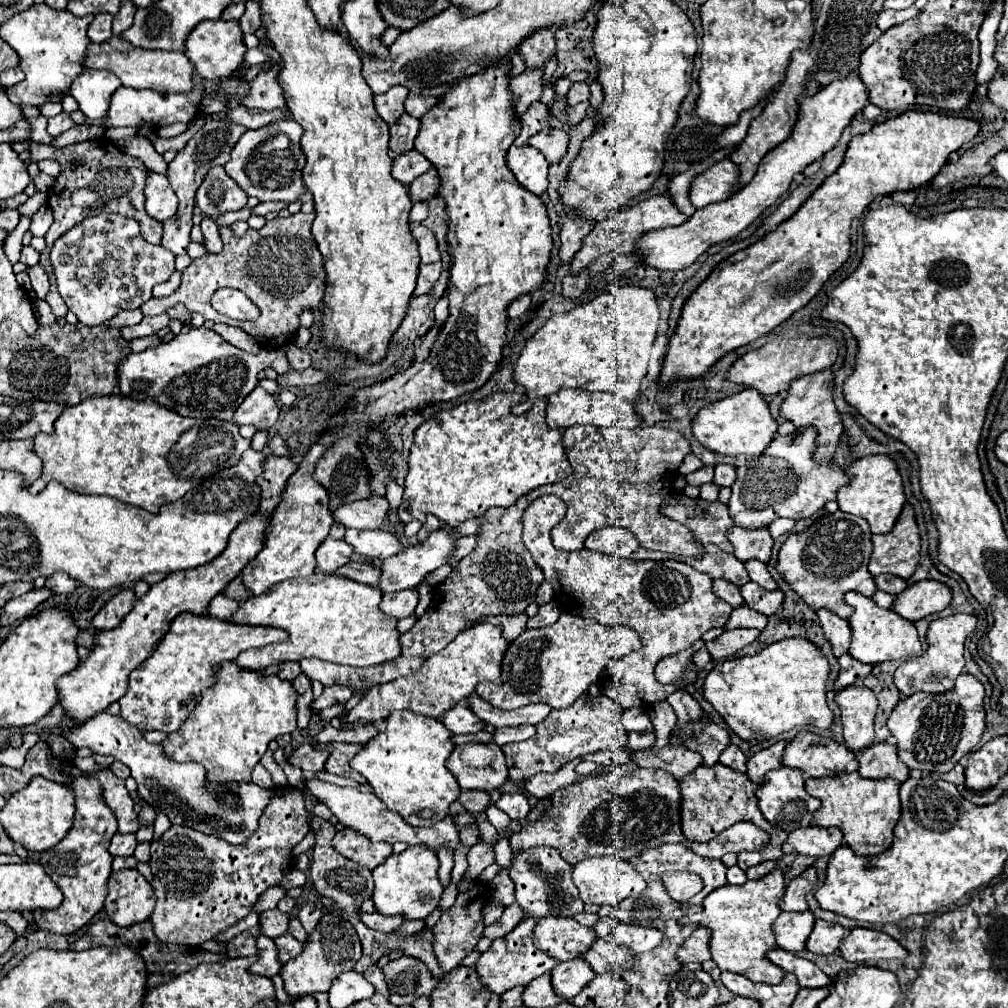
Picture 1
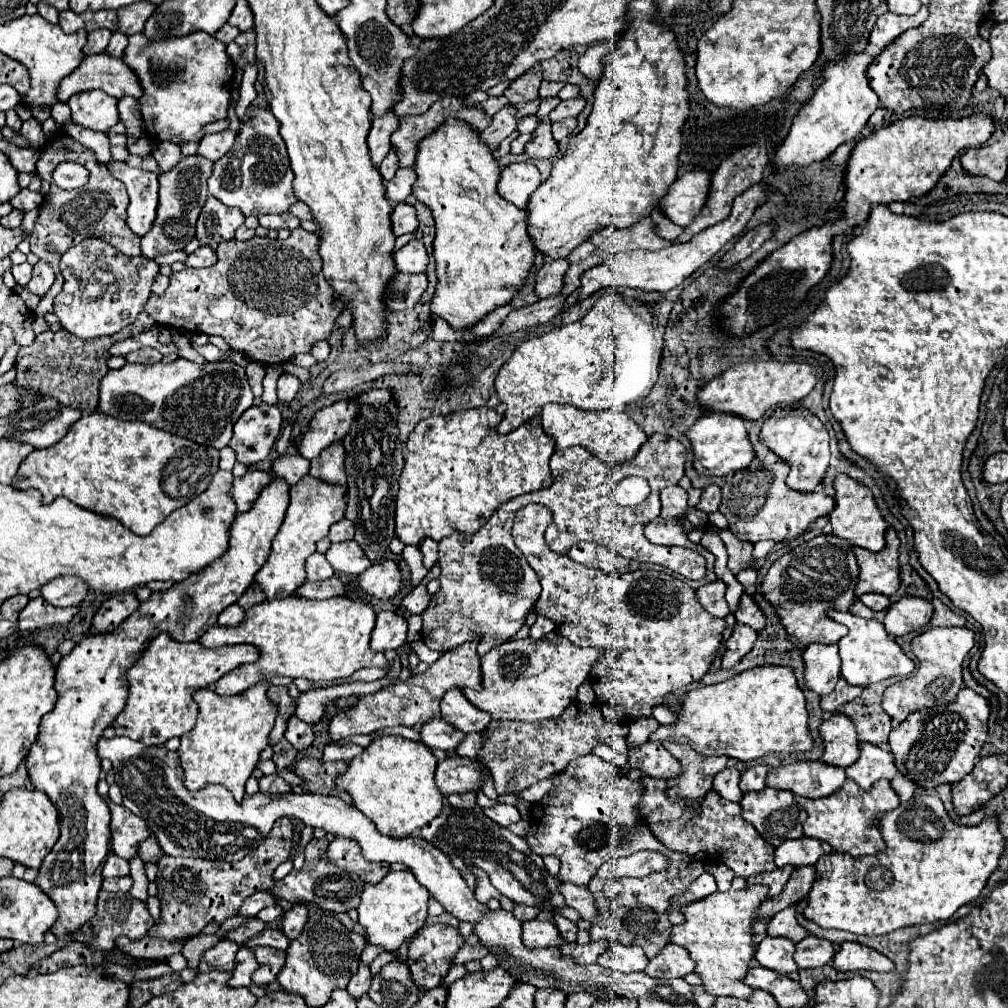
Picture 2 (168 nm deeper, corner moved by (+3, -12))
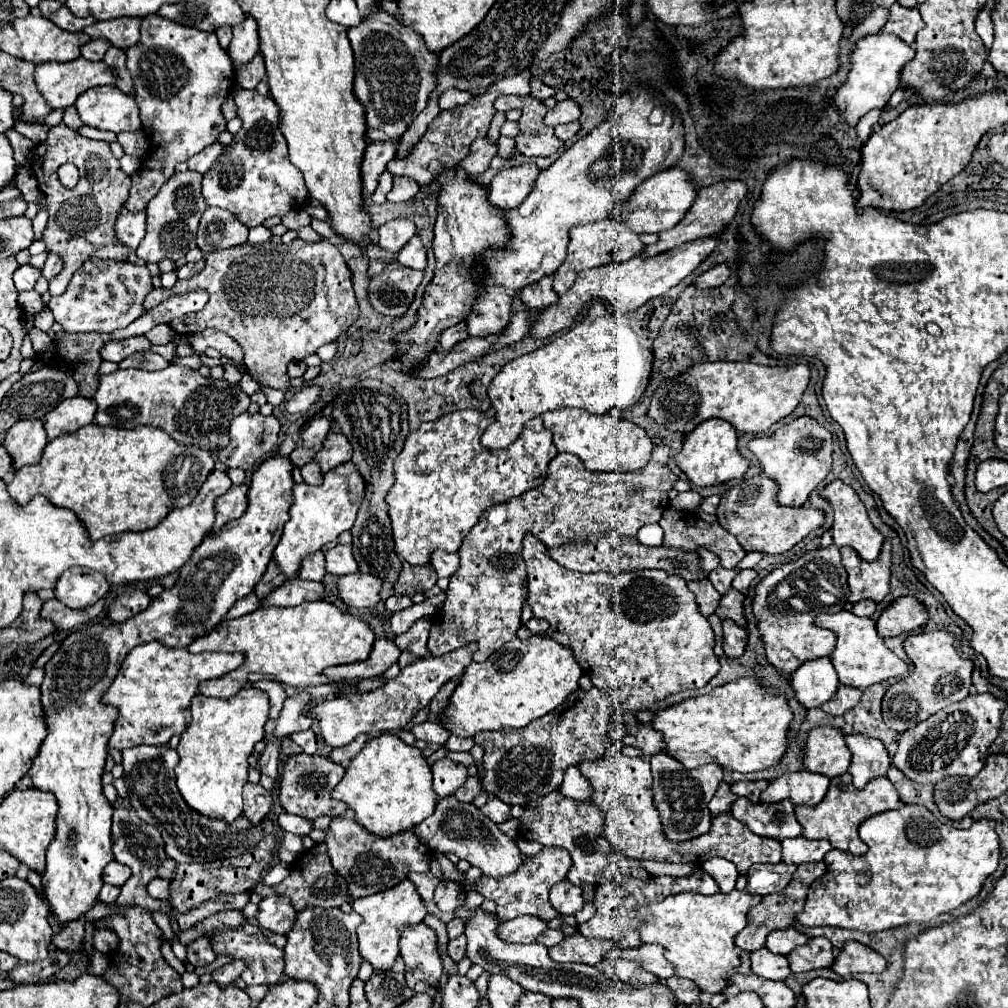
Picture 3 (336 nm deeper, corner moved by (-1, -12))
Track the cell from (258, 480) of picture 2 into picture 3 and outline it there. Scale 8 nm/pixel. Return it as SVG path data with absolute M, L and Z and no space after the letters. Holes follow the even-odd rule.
M231 485L231 489L215 499L215 523L211 533L217 533L227 521L237 519L247 509L247 485Z

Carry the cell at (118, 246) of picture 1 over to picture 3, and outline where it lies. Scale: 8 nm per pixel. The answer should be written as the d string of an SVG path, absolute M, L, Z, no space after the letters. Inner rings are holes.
M87 261L83 269L73 275L67 291L51 297L47 307L67 333L113 333L117 329L125 329L147 313L143 299L151 289L151 273L147 267L125 261Z

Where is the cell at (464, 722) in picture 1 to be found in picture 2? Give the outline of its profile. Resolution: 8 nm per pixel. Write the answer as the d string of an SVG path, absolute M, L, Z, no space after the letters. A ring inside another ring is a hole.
M443 719L427 721L421 729L421 741L431 749L451 751L465 739L465 733L453 729L453 725L445 723Z

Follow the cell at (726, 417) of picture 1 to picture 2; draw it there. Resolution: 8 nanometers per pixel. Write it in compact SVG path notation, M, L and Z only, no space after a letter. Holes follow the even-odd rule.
M705 413L699 421L695 421L695 425L687 431L687 437L693 445L693 467L701 473L701 475L717 475L723 477L731 471L739 471L745 469L753 459L755 459L755 449L751 445L749 439L749 431L747 431L747 421L739 415L731 415L731 413Z

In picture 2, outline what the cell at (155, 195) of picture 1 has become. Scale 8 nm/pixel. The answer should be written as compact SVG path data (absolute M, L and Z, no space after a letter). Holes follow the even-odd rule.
M109 161L107 163L113 177L125 183L127 193L131 197L129 209L127 209L127 225L143 237L151 231L153 221L157 217L159 207L159 175L143 169L133 169L123 161Z

